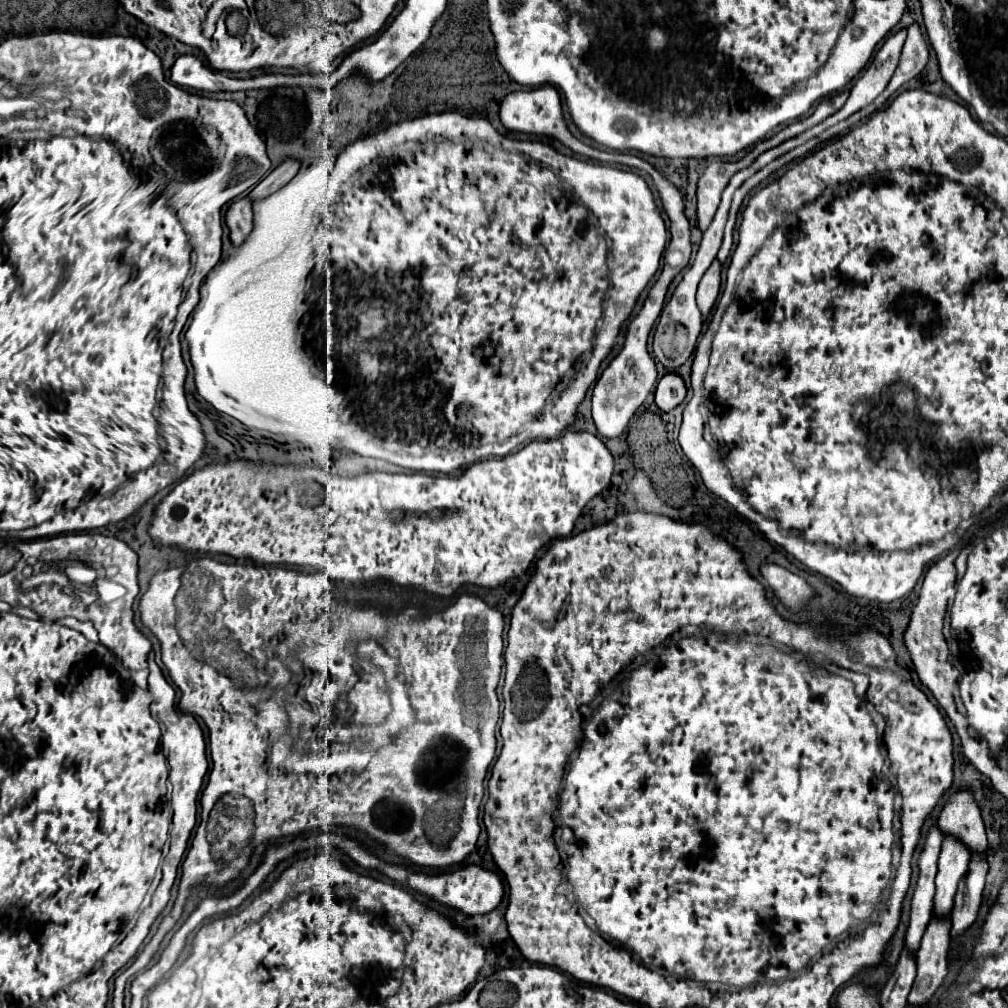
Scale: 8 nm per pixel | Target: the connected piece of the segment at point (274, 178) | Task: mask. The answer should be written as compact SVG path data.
M296 159L284 161L284 163L282 163L280 167L276 167L266 179L262 179L262 183L258 183L258 185L250 191L248 199L254 203L254 201L258 201L258 199L270 197L272 193L280 191L286 183L290 183L292 177L298 173L298 169L300 169L300 163L298 163Z

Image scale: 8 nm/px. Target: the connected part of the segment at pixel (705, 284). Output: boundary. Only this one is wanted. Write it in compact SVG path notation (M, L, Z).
M714 261L710 265L710 269L704 273L704 277L700 279L698 293L696 293L696 303L702 311L702 319L708 319L708 315L716 303L718 291L720 291L720 263Z

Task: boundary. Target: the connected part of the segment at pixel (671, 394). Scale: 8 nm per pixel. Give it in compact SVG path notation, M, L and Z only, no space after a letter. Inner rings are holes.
M668 373L668 375L664 375L658 381L656 391L654 391L654 397L656 397L654 401L660 407L660 411L668 413L678 403L684 401L684 397L686 397L686 385L684 385L684 381L676 373Z

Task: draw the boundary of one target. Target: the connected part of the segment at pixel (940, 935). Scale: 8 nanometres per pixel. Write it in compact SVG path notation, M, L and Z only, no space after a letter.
M932 919L916 953L916 981L908 995L908 1003L924 1007L942 985L948 973L946 951L950 945L950 919Z

